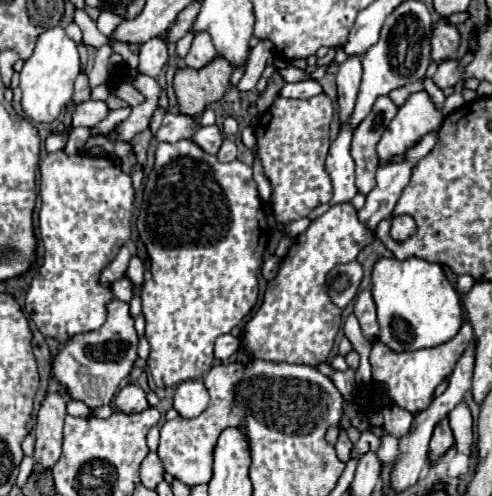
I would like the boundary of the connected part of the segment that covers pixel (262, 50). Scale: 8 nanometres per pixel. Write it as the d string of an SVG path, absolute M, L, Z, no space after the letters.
M260 41L252 53L250 53L250 59L248 59L248 67L238 83L238 91L252 91L266 67L266 61L272 57L272 43L270 41Z

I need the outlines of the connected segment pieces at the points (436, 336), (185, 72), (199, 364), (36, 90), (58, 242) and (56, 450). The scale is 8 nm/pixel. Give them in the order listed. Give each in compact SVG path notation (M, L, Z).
M382 257L376 261L372 271L372 297L378 311L380 333L378 339L394 351L414 351L422 347L436 347L450 341L462 327L462 303L458 291L448 281L442 265L428 263L418 257L408 257L404 261L396 257Z
M216 57L204 69L178 69L174 77L178 113L188 113L188 117L200 119L202 111L210 103L222 99L230 83L230 75L232 67L222 57Z
M190 139L178 141L178 143L158 143L156 149L156 165L152 169L152 173L148 175L146 187L144 187L144 201L138 213L138 221L136 221L140 239L146 243L148 255L150 255L150 273L152 279L144 281L144 285L134 285L132 283L132 291L136 295L140 295L142 299L142 313L146 319L146 339L150 343L150 359L148 359L148 371L156 383L156 387L166 389L166 387L174 387L182 381L190 381L190 379L200 379L208 373L208 369L212 367L212 349L214 349L214 341L216 337L230 333L236 325L242 323L242 319L252 311L252 307L258 301L258 269L262 265L262 257L264 257L264 249L268 243L268 233L266 229L266 217L262 211L262 203L256 191L256 183L252 179L252 167L242 163L242 161L230 161L230 163L220 163L214 155L208 155L206 151L202 151L198 145L194 145Z
M62 27L44 31L38 37L32 57L24 63L24 69L20 71L22 111L26 113L26 117L36 123L52 123L72 99L74 81L78 73L80 73L80 59L76 43L66 35Z
M64 151L48 153L40 163L40 237L46 249L44 265L34 277L26 293L26 313L36 323L44 337L52 337L58 343L66 343L78 333L88 333L106 321L106 305L114 301L114 293L108 285L100 283L100 273L110 265L118 249L130 239L130 217L134 207L134 187L130 175L126 175L110 157L92 157L88 153L66 155Z
M46 393L36 415L36 451L34 471L48 471L62 455L62 425L66 417L66 397Z

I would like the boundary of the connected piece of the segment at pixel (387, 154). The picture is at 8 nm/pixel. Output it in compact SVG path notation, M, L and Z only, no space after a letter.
M426 91L414 93L406 105L398 109L398 115L392 119L378 143L380 167L388 165L394 155L406 153L424 135L438 131L442 119L442 113L434 107Z

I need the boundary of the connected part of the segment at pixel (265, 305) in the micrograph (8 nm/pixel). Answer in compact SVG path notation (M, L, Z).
M352 203L330 207L314 219L310 227L296 237L282 261L280 273L266 287L264 301L246 325L244 347L252 359L302 363L316 367L328 361L334 337L340 329L342 311L332 305L326 295L326 273L338 263L350 263L374 239L374 235L358 221Z

